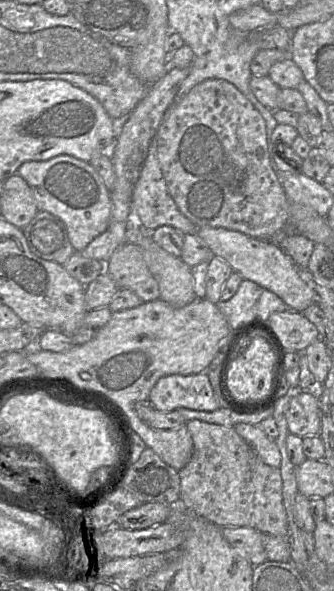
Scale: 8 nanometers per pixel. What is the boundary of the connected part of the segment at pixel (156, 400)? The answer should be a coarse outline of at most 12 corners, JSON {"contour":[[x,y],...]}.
{"contour":[[206,372],[161,377],[148,400],[162,412],[220,408]]}

